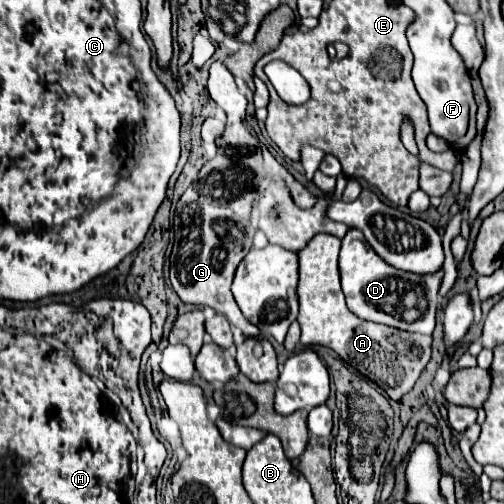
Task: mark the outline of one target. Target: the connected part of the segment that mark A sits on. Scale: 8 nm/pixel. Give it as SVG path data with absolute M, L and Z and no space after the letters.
M317 234L299 252L299 318L301 344L321 344L335 350L349 366L357 368L369 380L375 380L393 400L407 394L425 364L431 358L431 336L417 332L403 332L391 326L381 326L365 320L357 320L349 312L341 284L339 284L339 256L341 240L331 234Z

